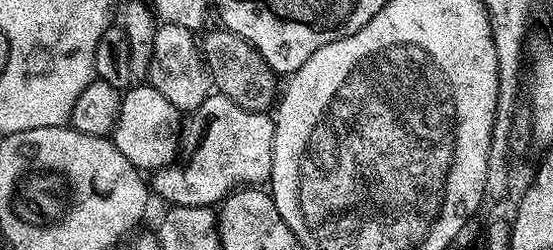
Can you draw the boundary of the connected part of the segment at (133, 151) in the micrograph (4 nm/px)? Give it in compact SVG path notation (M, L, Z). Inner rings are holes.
M136 83L120 98L120 114L110 139L137 169L155 171L175 160L181 124L181 110L176 109L160 89L151 83Z

